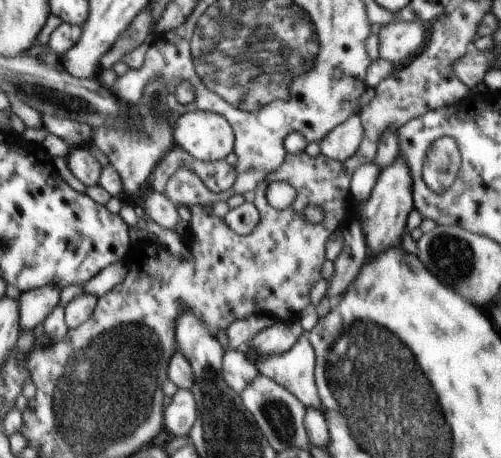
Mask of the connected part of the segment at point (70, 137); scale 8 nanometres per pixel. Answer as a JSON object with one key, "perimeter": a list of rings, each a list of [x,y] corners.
{"perimeter":[[[41,114],[41,116],[42,122],[44,122],[43,127],[50,134],[62,138],[70,148],[91,145],[94,130],[89,124],[58,118],[58,116],[50,116],[50,114]]]}

